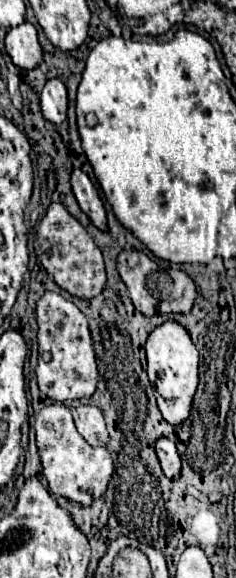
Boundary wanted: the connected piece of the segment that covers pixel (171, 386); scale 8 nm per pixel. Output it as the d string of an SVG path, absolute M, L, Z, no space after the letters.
M166 321L156 327L146 341L148 377L156 391L158 409L170 425L180 425L190 417L192 399L198 387L198 351L186 333L186 329L174 321Z

